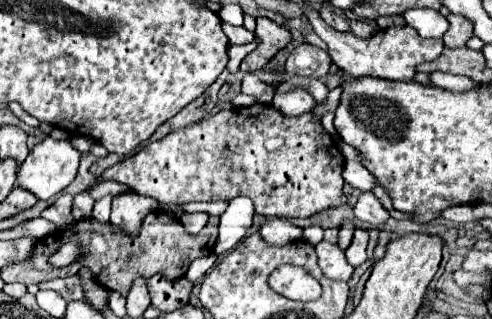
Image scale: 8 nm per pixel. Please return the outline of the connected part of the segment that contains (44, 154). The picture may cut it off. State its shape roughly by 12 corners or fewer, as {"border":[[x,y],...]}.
{"border":[[47,136],[19,166],[17,184],[49,200],[75,180],[81,152]]}

